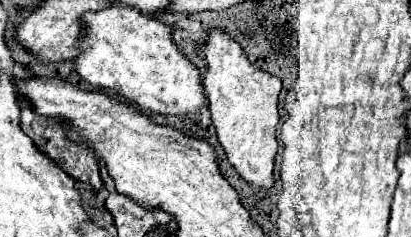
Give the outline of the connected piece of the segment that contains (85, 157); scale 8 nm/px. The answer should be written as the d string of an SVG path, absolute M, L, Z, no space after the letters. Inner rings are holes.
M22 101L20 103L20 107L22 107L22 115L20 115L20 127L22 127L22 131L34 141L34 145L42 151L42 153L46 153L46 157L50 157L58 167L62 167L70 177L76 177L76 181L82 181L82 183L88 183L90 185L90 189L94 191L94 193L98 193L102 187L104 187L104 183L102 183L102 179L100 179L100 169L98 169L98 159L96 159L96 155L94 155L94 151L92 149L88 149L86 145L82 145L82 143L72 143L72 141L68 141L66 139L66 129L62 129L64 125L62 123L58 123L58 121L48 121L48 125L46 125L46 131L44 131L44 135L36 135L34 133L34 129L32 129L32 121L34 121L34 111L32 111L32 107L26 103L26 101Z

